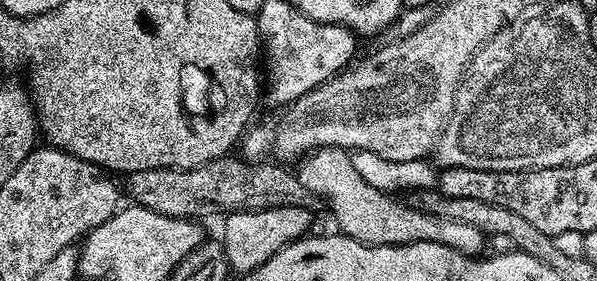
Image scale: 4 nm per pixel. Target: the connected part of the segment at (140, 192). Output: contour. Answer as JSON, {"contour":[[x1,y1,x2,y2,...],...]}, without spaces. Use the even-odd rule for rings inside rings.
{"contour":[[224,157,221,159,210,159,205,165,201,165,200,167,194,167,193,169,141,169,140,171,130,172,126,176,127,179,127,187,125,183,125,191,132,195,134,202,138,204,140,207,144,207,145,209,153,209,157,213,161,213,162,215,172,215,173,217,177,217,178,219,186,219,188,217,199,217,195,215,211,215,214,211,223,211,222,213,230,213,232,211,264,211,265,209,269,209,270,207,297,207,301,209,309,209,312,214,320,214,326,210,326,203,323,197,317,196,317,193,311,192,310,189,305,189,305,185,301,185,301,181,299,180,298,174,294,170,291,171,290,166,280,165,278,162,270,161,271,163,267,163,268,161,259,161,256,163,247,164,244,162,242,158,236,157,236,159,231,159,232,157]]}

